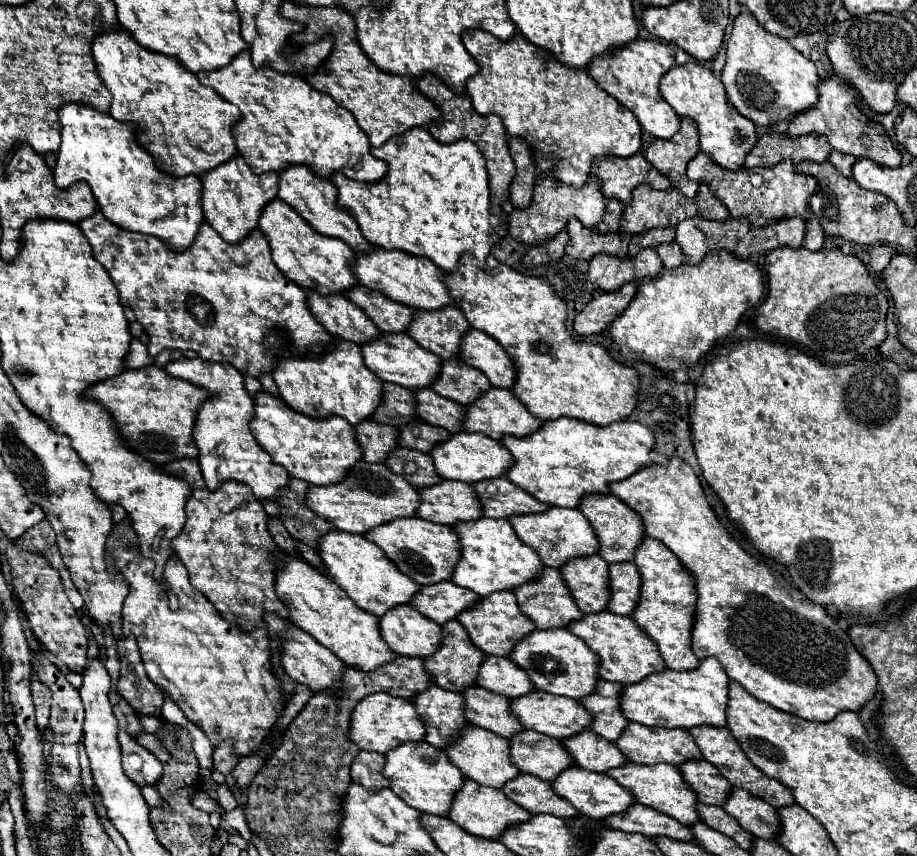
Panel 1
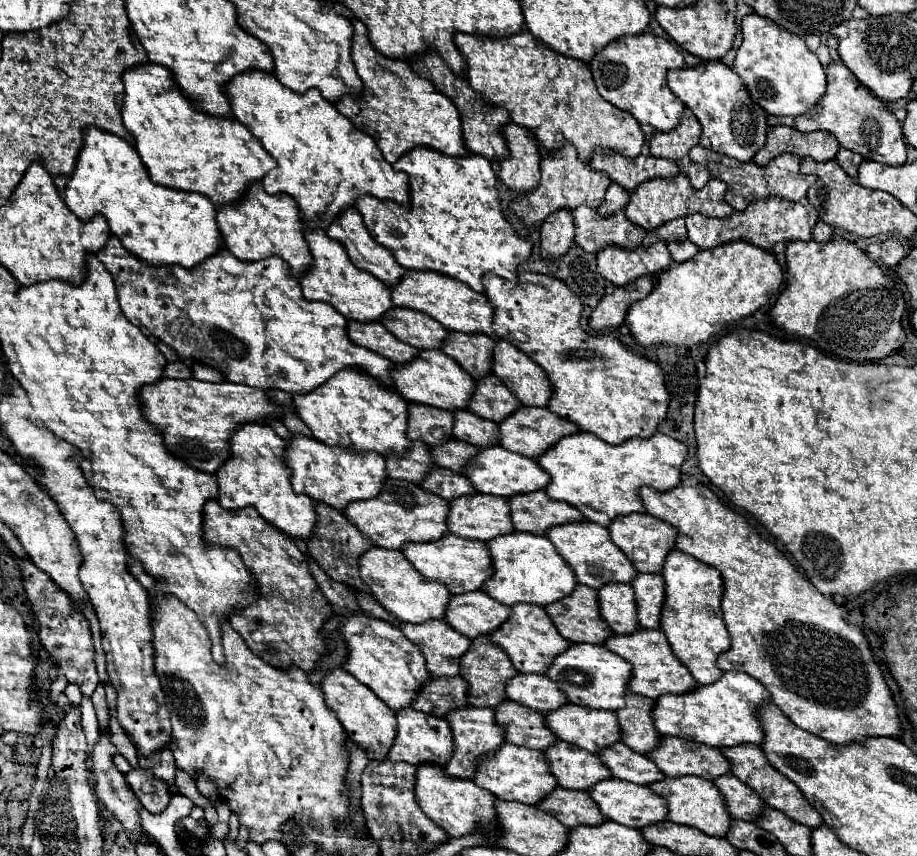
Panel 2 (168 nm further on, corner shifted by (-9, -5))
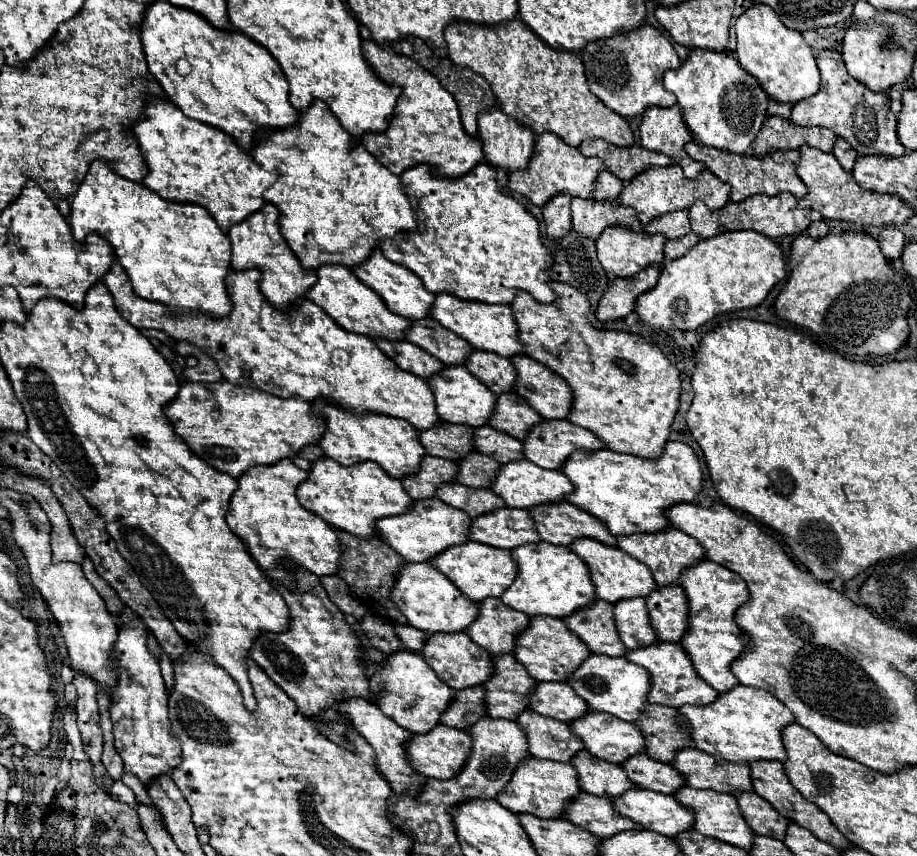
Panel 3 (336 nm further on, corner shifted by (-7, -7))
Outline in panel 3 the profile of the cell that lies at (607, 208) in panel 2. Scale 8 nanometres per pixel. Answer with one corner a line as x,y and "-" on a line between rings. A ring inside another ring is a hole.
603,170
595,182
593,200
617,200
621,190
623,190
623,182
609,170

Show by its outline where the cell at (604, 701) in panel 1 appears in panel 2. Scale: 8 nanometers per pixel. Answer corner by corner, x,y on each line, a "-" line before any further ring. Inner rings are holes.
627,694
625,708
615,712
621,722
623,744
627,744
631,750
639,754
653,752
661,742
661,734
657,732
651,716
653,706
655,706
655,700
647,696

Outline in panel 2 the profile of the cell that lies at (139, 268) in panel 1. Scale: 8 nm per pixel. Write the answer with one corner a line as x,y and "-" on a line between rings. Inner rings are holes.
111,236
107,246
103,250
99,250
95,254
103,264
105,268
111,272
113,280
115,280
115,286
117,286
117,298
119,298
119,304
121,304
121,310
123,314
127,316
127,320
135,326
145,326
155,338
163,340
167,346
171,346
181,360
185,358
193,358
201,364
207,364
215,370
219,370
229,382
235,382
235,384
247,384
251,388
259,388
259,390
283,390
291,396
295,394
307,394
307,392
313,392
315,388
319,388
323,382
327,382
333,374
337,374
339,370
347,370
347,368
355,368
355,370
361,370
361,372
367,372
371,378
379,380
383,386
387,388
395,388
393,380
391,380
391,370
393,370
393,362
387,360
385,356
381,354
375,354
363,346
357,346
349,340
349,334
347,334
347,320
327,302
313,302
313,300
307,300
303,294
301,294
301,286
295,278
289,276
289,268
285,262
281,262
281,258
277,256
269,256
265,260
259,260
259,262
241,262
237,260
227,248
219,250
215,256
211,256
209,260
205,260
203,264
199,264
197,268
191,268
191,270
185,270
181,266
157,266
157,268
151,268
151,266
145,266
143,262
139,262
135,256
131,256
127,250
123,250
121,242

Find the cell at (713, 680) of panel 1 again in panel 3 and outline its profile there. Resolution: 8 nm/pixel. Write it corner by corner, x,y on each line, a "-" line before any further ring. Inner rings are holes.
737,684
733,690
719,694
717,700
707,706
681,706
679,714
687,724
693,742
691,746
711,754
717,760
785,760
781,730
793,722
793,714
767,690

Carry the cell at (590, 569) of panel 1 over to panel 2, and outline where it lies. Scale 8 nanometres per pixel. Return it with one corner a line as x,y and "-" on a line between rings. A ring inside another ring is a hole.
607,584
599,590
601,616
615,634
633,634
639,630
637,604
631,584

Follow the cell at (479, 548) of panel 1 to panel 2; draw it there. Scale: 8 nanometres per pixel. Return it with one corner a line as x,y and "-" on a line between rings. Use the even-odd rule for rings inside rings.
511,532
507,536
493,538
491,542
487,542
487,546
493,554
495,574
491,580
487,580
483,584
483,590
501,604
547,606
551,602
563,600
577,586
573,568
559,556
559,552
555,550
555,546
551,544
551,540
547,536

